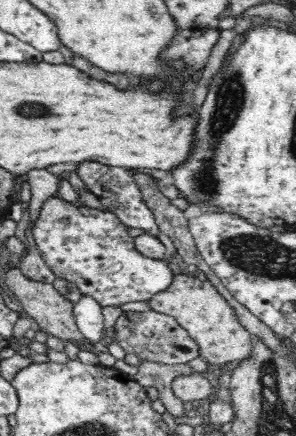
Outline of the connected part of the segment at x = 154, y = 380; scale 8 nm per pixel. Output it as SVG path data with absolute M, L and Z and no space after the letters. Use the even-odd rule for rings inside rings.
M139 359L138 371L134 378L140 385L155 387L158 390L158 399L164 404L168 413L173 415L184 415L184 401L177 398L171 388L171 382L176 375L195 372L187 363L158 363L150 360Z

